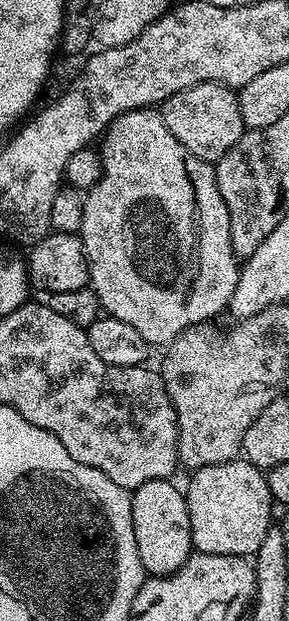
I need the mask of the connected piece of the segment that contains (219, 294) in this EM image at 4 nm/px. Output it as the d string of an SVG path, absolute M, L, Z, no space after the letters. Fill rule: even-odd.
M150 107L135 108L122 113L108 125L102 143L104 152L102 151L100 156L100 181L87 189L82 210L82 226L78 233L88 263L88 283L98 294L100 307L107 315L134 326L134 330L138 330L138 334L142 334L142 338L146 338L150 346L167 346L187 328L215 321L215 316L227 309L234 294L234 286L238 286L242 264L234 254L234 246L230 242L230 210L226 210L226 202L222 202L222 194L218 194L215 167L209 161L190 154L190 150L186 150L186 146L182 146L182 142L178 142L178 138L170 134L170 126L166 126L163 111Z

